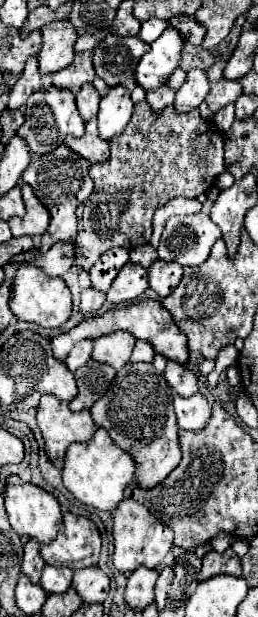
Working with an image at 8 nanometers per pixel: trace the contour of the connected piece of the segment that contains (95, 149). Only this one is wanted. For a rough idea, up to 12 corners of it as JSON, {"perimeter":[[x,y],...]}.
{"perimeter":[[96,118],[80,138],[64,140],[90,164],[110,158],[110,142],[98,136]]}

